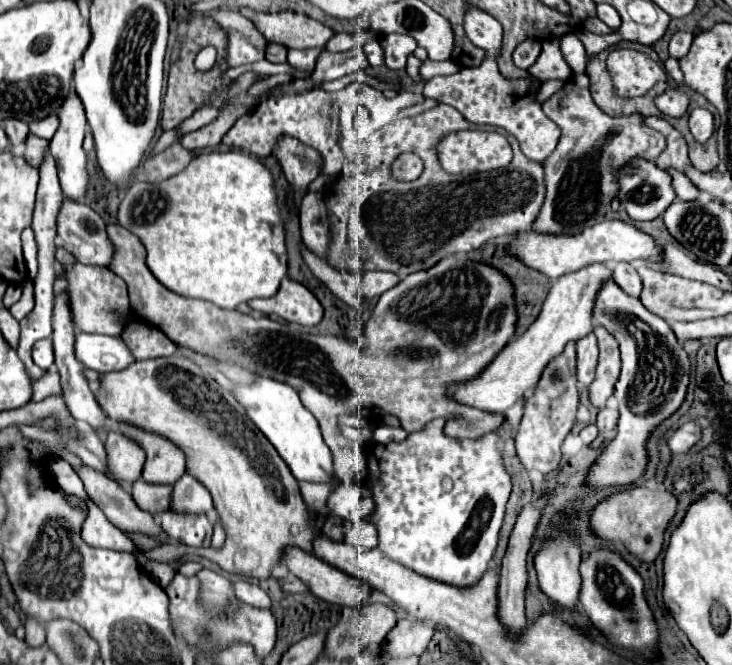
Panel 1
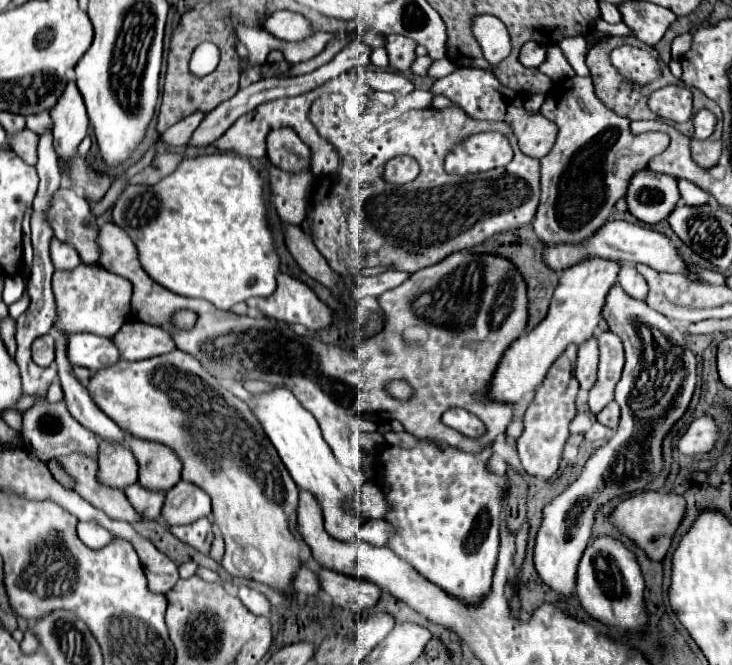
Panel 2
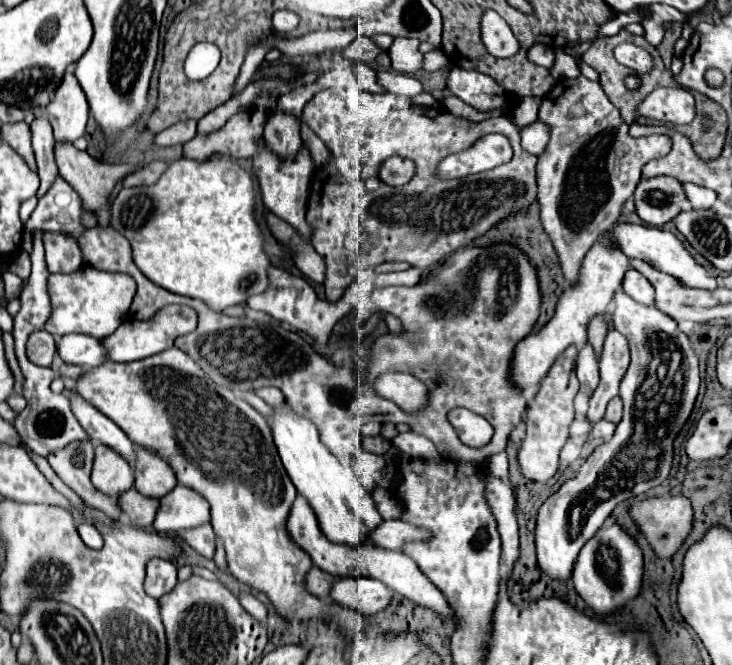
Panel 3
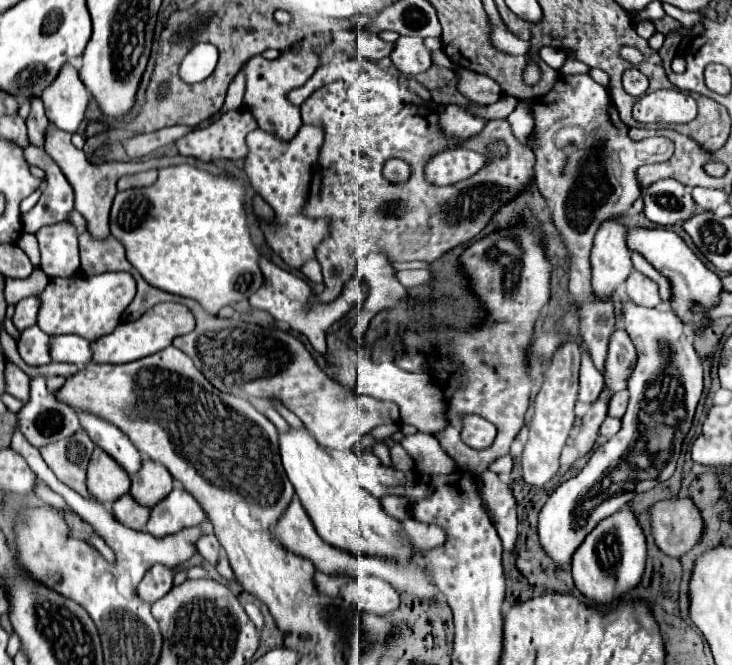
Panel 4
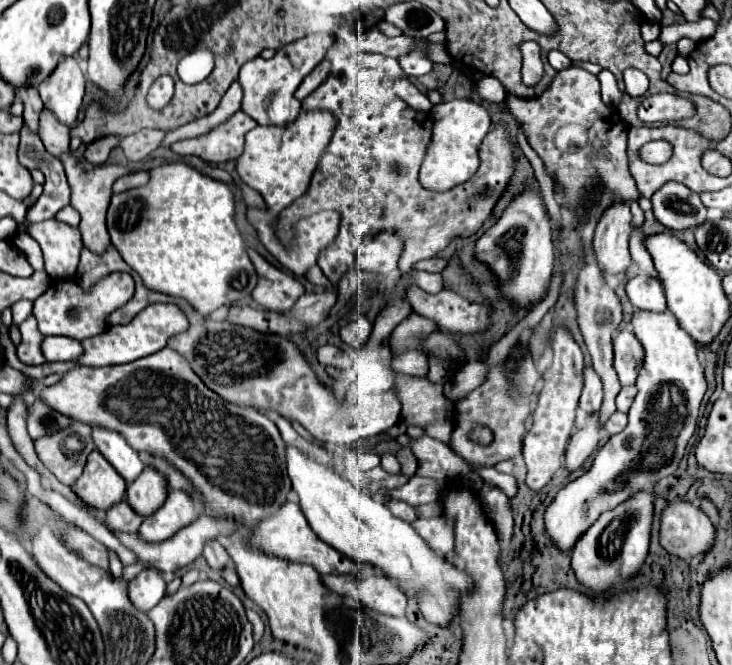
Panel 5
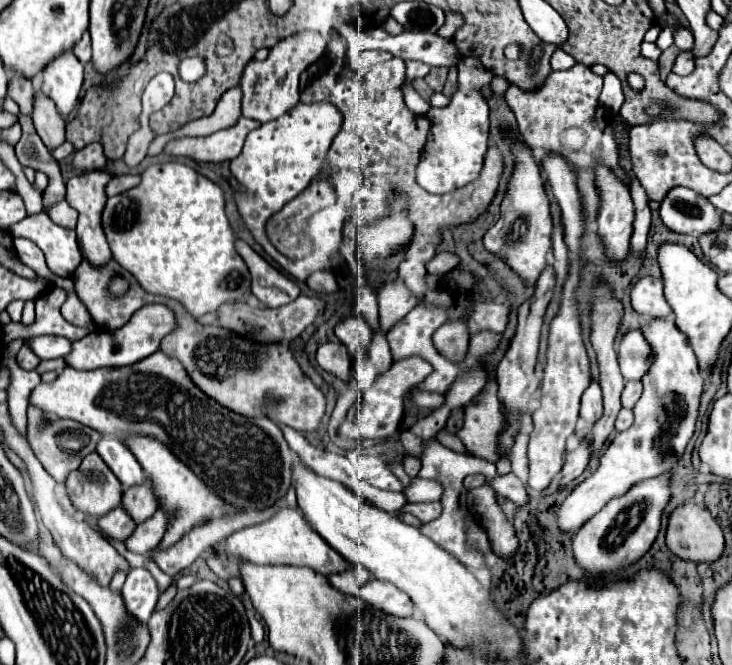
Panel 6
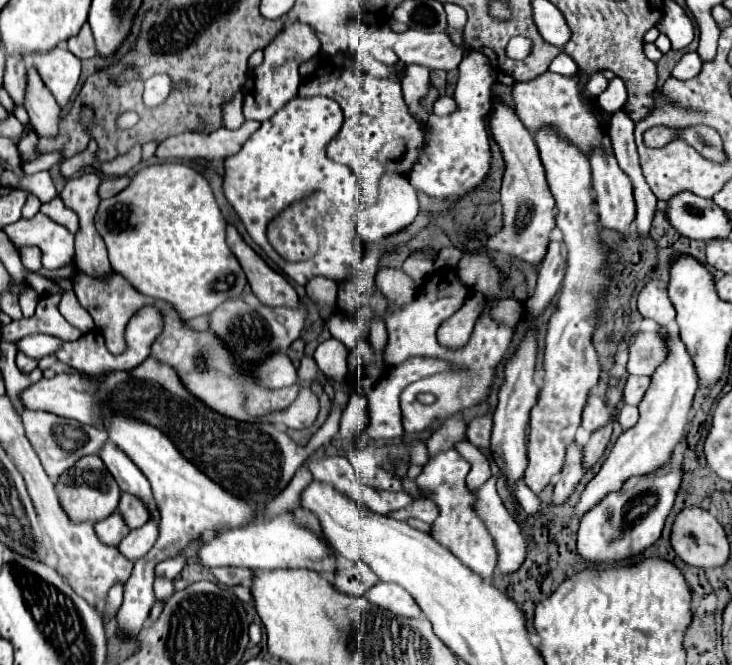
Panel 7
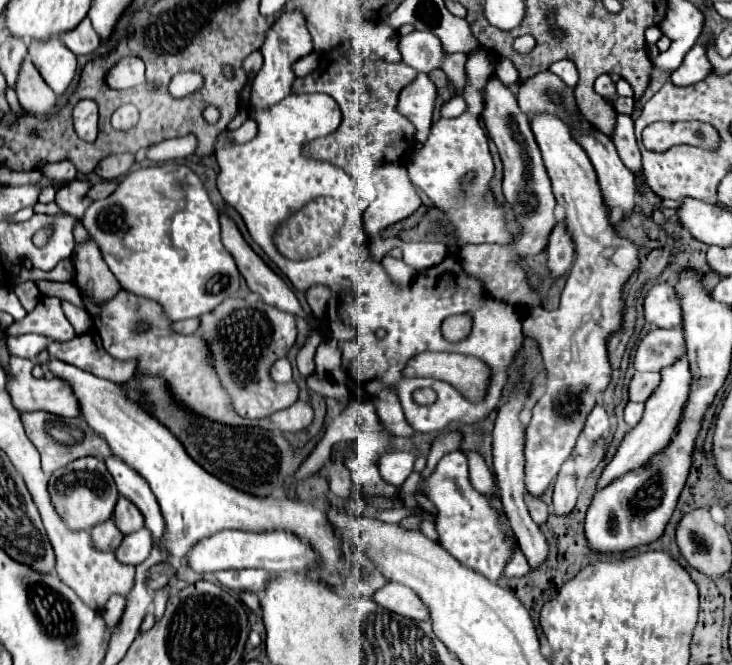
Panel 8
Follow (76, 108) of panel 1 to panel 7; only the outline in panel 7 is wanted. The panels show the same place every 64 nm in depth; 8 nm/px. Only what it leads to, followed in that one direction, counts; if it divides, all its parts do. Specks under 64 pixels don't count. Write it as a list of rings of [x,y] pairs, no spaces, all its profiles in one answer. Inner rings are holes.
[[[64,44],[48,52],[36,52],[32,60],[44,84],[54,94],[56,102],[60,106],[66,106],[80,80],[80,60]]]

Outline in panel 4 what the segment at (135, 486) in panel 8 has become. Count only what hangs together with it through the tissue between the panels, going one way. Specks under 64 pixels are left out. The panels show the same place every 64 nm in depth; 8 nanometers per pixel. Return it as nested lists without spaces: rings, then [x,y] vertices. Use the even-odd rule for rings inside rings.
[[[78,414],[80,426],[88,432],[90,440],[102,448],[108,456],[112,456],[128,476],[136,474],[142,466],[142,458],[140,452],[130,444],[128,436],[124,432],[120,432],[116,426],[112,426],[110,422],[96,418],[94,414]]]

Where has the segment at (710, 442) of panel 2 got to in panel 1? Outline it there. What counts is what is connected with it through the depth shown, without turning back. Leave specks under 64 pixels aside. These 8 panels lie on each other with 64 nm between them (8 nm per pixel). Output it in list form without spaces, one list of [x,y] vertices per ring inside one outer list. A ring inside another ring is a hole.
[[[688,422],[688,424],[684,424],[684,426],[670,438],[670,448],[672,448],[672,452],[676,452],[676,454],[680,454],[680,452],[690,452],[700,440],[702,440],[702,430],[700,430],[700,426]]]

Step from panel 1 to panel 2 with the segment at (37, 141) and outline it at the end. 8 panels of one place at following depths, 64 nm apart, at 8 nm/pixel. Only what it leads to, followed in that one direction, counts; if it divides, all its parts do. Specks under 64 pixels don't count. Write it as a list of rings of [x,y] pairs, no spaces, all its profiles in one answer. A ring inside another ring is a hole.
[[[28,128],[8,134],[10,138],[10,148],[30,166],[36,164],[36,134]]]

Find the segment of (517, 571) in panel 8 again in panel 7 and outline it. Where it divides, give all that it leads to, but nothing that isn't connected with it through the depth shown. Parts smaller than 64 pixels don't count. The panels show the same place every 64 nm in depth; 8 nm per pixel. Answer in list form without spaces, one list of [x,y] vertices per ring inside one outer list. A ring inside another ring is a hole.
[[[490,478],[480,490],[476,490],[476,510],[486,520],[488,530],[492,532],[498,548],[498,570],[502,574],[510,574],[520,570],[526,558],[526,544],[520,534],[518,522],[512,520],[504,502],[496,492],[496,478]]]

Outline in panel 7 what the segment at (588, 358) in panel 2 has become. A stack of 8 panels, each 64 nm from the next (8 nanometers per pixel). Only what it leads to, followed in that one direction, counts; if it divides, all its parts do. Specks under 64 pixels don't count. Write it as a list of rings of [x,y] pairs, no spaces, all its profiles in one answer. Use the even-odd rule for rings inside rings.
[[[590,394],[588,398],[588,404],[584,408],[584,414],[582,414],[582,428],[588,430],[590,434],[596,432],[598,428],[604,428],[608,424],[608,408],[606,404],[602,402],[602,398],[594,398]]]

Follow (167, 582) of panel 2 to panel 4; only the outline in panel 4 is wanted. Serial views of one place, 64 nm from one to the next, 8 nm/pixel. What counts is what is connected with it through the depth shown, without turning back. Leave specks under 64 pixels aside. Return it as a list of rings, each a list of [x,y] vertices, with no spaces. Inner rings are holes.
[[[146,574],[136,588],[138,598],[148,602],[148,604],[154,604],[172,588],[172,586],[164,586],[164,582],[166,582],[164,574]]]

